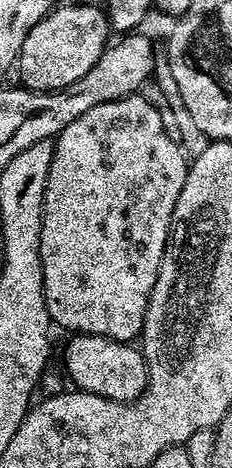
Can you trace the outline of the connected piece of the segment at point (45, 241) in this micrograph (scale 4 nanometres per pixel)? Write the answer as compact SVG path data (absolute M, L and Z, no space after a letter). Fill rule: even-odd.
M135 93L128 96L126 99L117 99L116 101L108 101L107 103L95 105L93 109L88 109L88 113L83 113L81 117L76 117L76 121L72 121L72 125L68 125L56 136L54 139L52 169L48 173L48 185L44 193L44 213L42 214L42 228L40 229L40 261L42 262L42 272L44 273L44 301L46 302L46 308L48 309L51 320L53 320L57 326L59 323L60 326L67 327L67 332L81 333L83 335L99 335L100 337L114 339L117 343L130 343L131 341L137 340L142 334L142 326L144 325L144 317L146 316L146 306L150 300L150 290L156 285L156 277L160 273L160 261L166 252L166 243L170 240L170 222L172 221L172 213L176 209L176 197L180 197L180 189L184 189L184 177L186 176L186 168L188 166L188 155L184 150L183 144L179 142L173 134L170 136L169 133L166 132L167 120L164 118L164 115L164 120L162 120L161 113L158 112L144 96L145 94Z

